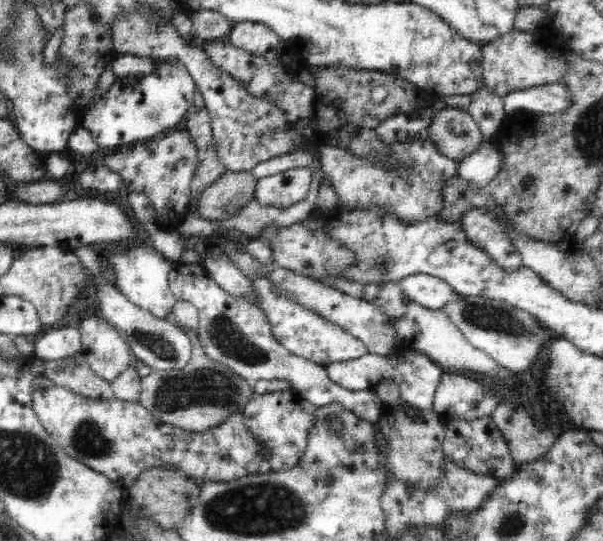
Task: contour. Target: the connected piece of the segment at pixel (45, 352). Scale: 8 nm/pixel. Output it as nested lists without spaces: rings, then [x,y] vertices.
[[[48,329],[34,338],[34,356],[42,361],[60,360],[82,352],[83,343],[78,329]]]

